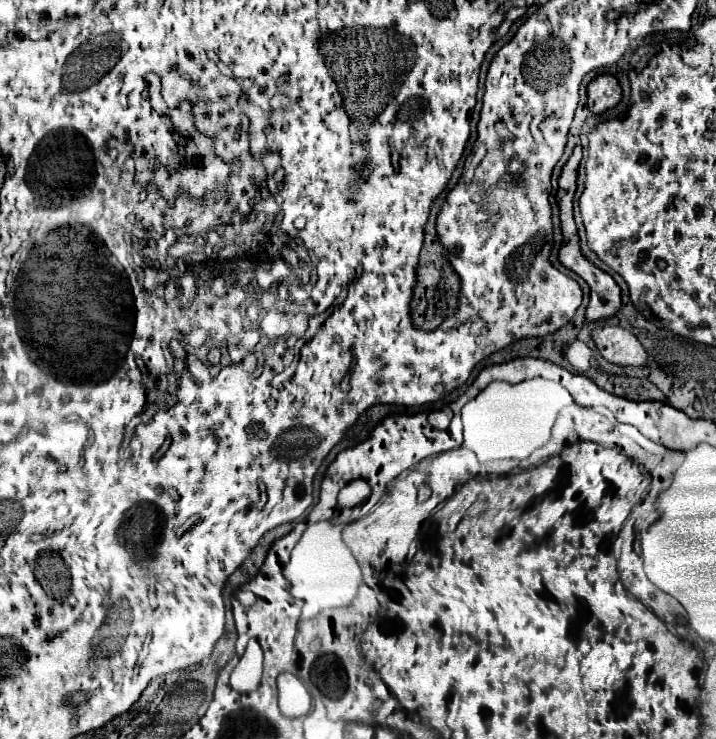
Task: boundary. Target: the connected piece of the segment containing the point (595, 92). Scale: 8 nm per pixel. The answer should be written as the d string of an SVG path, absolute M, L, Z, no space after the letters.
M599 76L587 86L589 112L599 116L621 102L621 86L613 76Z

